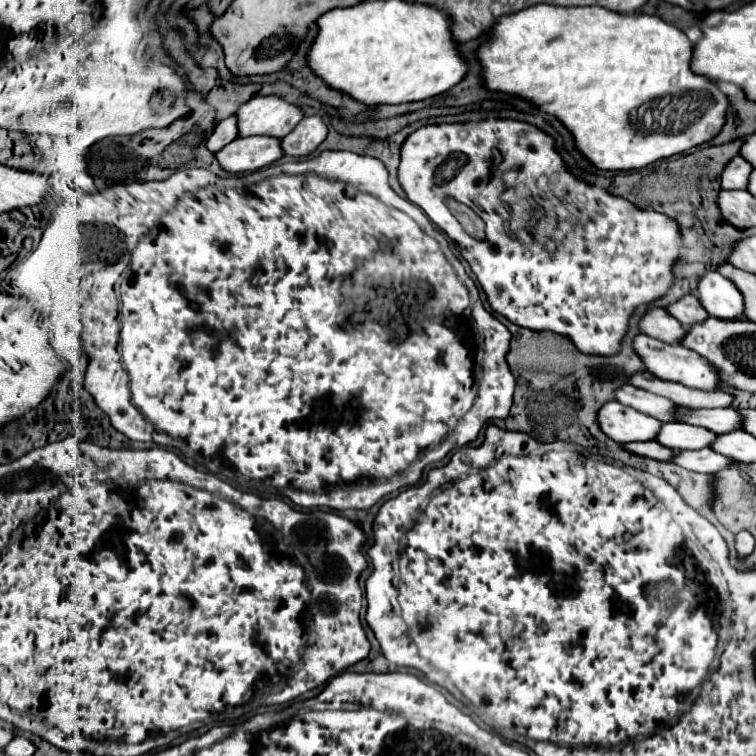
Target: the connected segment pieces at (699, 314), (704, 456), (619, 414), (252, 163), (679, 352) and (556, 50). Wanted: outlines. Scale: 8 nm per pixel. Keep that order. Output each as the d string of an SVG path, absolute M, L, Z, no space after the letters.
M685 295L681 297L677 303L669 305L667 311L679 319L685 327L691 327L691 325L697 325L697 323L703 323L705 319L709 319L709 313L705 311L705 307L701 307L699 299L695 295Z
M709 447L707 449L699 449L699 451L679 451L679 455L673 459L675 465L679 467L687 467L689 471L697 471L697 473L719 473L739 461L731 459L731 457L725 457L717 451L711 451Z
M611 401L601 407L599 423L603 427L603 433L619 443L651 441L663 427L659 419L621 405L619 401Z
M267 135L239 137L227 143L221 151L217 151L217 159L221 167L237 175L267 167L275 163L281 155L283 155L281 141L277 137L267 137Z
M637 335L633 341L633 347L635 347L637 355L645 359L649 373L653 373L659 379L677 381L677 383L683 383L683 385L695 387L695 389L725 389L723 381L719 379L719 371L715 367L711 367L709 361L703 359L699 353L695 353L683 345L669 345L659 339L653 339L649 335Z
M539 3L495 23L491 39L479 47L479 59L487 89L521 95L557 115L573 133L577 149L599 169L629 171L711 141L725 125L729 99L715 81L693 73L691 51L689 37L659 15Z

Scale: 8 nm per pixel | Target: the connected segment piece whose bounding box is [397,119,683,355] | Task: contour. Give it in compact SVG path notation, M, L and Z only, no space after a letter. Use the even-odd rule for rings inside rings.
M483 119L483 121L469 121L469 123L423 125L417 131L413 131L403 141L403 145L401 145L401 163L399 163L399 169L397 169L397 179L399 179L401 187L403 187L403 191L407 193L407 199L411 203L419 205L425 211L425 215L459 245L457 249L459 249L461 257L469 261L473 273L477 275L477 281L481 283L483 291L487 293L487 299L489 299L493 311L501 313L503 317L507 317L511 323L515 323L519 327L527 327L527 329L533 329L533 331L553 331L553 333L559 333L563 337L569 337L573 341L573 345L581 353L587 353L587 355L617 355L621 351L623 337L625 337L625 333L629 329L629 319L635 313L635 309L639 305L651 303L651 301L655 301L655 299L671 293L671 289L675 285L673 267L681 259L681 247L683 247L681 229L679 229L677 219L671 219L669 215L665 215L661 211L655 211L655 209L639 209L637 205L633 205L625 197L617 197L617 195L609 193L603 187L585 183L583 179L575 177L565 167L565 161L561 159L561 155L555 151L555 139L551 135L543 133L535 125L529 125L529 123L523 123L523 121L515 121L515 119ZM447 195L449 197L455 197L457 201L461 201L465 205L469 205L485 221L487 235L485 235L483 241L481 239L475 239L475 237L471 237L469 233L463 231L463 227L459 225L459 221L451 215L451 211L445 205L445 197ZM569 203L577 209L575 211L575 223L565 223L565 215L561 217L561 215L555 215L553 213L553 209L557 205L563 207L563 205L569 205ZM547 233L553 233L553 243L535 243L537 237L543 237Z

